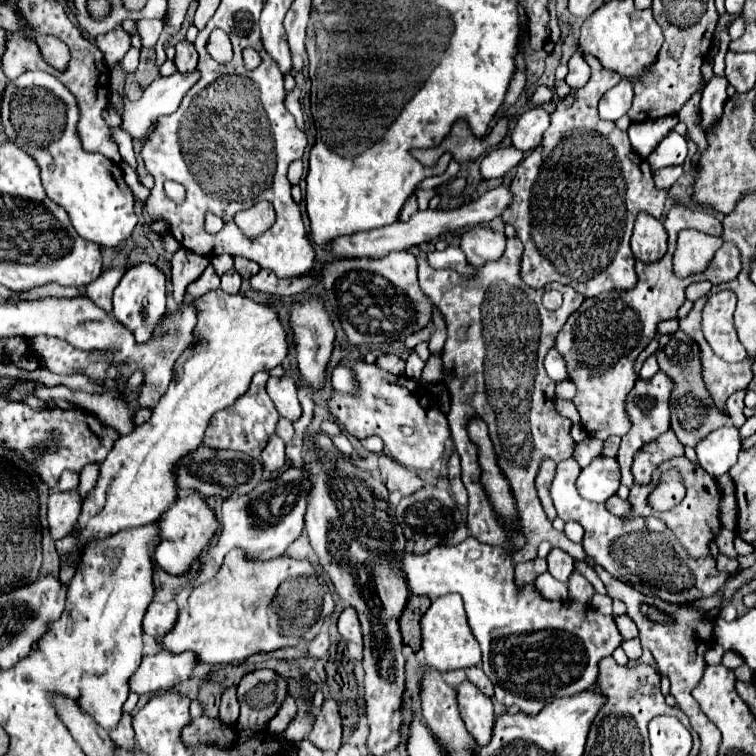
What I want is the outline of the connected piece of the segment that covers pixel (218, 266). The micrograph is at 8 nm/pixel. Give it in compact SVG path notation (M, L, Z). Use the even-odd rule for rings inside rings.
M223 254L223 256L213 256L213 258L211 258L211 262L213 262L215 272L217 272L219 276L223 276L227 270L231 270L231 268L233 268L233 258L231 258L231 256L227 256L227 254Z

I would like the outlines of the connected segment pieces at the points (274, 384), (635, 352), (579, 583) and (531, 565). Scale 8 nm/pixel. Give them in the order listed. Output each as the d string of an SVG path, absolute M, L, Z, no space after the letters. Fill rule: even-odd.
M289 376L269 378L267 380L267 394L283 418L287 418L291 422L299 420L301 404L297 400L297 386Z
M675 204L665 222L665 230L669 230L669 250L667 254L655 262L645 264L637 262L637 284L631 290L613 290L603 292L595 298L585 298L581 308L575 310L565 326L561 328L555 350L565 358L569 380L577 386L577 394L571 400L577 406L581 416L581 426L591 438L607 440L609 436L623 436L629 432L631 422L625 414L625 396L631 392L637 376L635 376L635 360L645 350L645 346L657 334L657 324L663 320L677 318L677 310L685 302L685 288L699 280L709 280L713 284L733 280L741 270L741 254L739 250L725 242L721 250L717 250L711 268L707 272L689 276L689 278L675 278L671 272L671 258L677 242L677 232L681 228L695 228L711 236L723 236L721 222L705 212L705 210L689 210L683 204Z
M573 572L567 584L569 584L569 596L571 596L571 600L579 600L583 604L591 602L595 590L593 590L593 586L579 572Z
M537 558L533 562L525 562L525 564L517 564L515 566L515 586L521 590L527 584L531 584L535 580L537 574L547 570L547 562L543 558Z

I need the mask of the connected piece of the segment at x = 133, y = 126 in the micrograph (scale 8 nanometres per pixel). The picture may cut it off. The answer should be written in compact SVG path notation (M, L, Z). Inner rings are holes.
M115 62L110 69L111 74L111 88L117 90L123 98L123 104L125 104L125 110L123 110L123 130L133 138L133 140L145 140L147 134L153 130L153 124L159 116L163 114L171 114L179 108L181 104L181 98L183 94L195 84L195 80L199 78L199 72L193 70L193 72L187 72L187 74L181 74L181 72L175 72L173 76L167 76L167 78L157 78L153 84L147 86L147 94L141 94L139 100L129 100L127 94L125 94L125 80L126 75L122 70L121 62Z

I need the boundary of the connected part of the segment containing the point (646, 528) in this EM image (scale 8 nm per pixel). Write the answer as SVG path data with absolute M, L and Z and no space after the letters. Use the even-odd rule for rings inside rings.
M573 458L559 462L557 474L555 474L553 484L551 484L551 500L555 504L559 518L563 518L565 522L575 520L585 528L585 552L587 552L587 556L591 556L597 564L601 564L609 574L631 584L633 588L641 590L647 596L663 598L663 600L669 600L669 602L695 602L703 596L717 592L721 588L721 584L727 582L727 574L717 570L715 558L711 554L705 556L705 558L699 558L699 560L691 560L683 552L683 546L675 540L675 536L671 536L671 530L659 518L635 518L635 520L625 522L619 516L613 516L611 512L607 512L605 504L595 504L595 502L583 500L577 494L577 488L575 488L575 480L577 480L579 472L581 472L581 468Z

